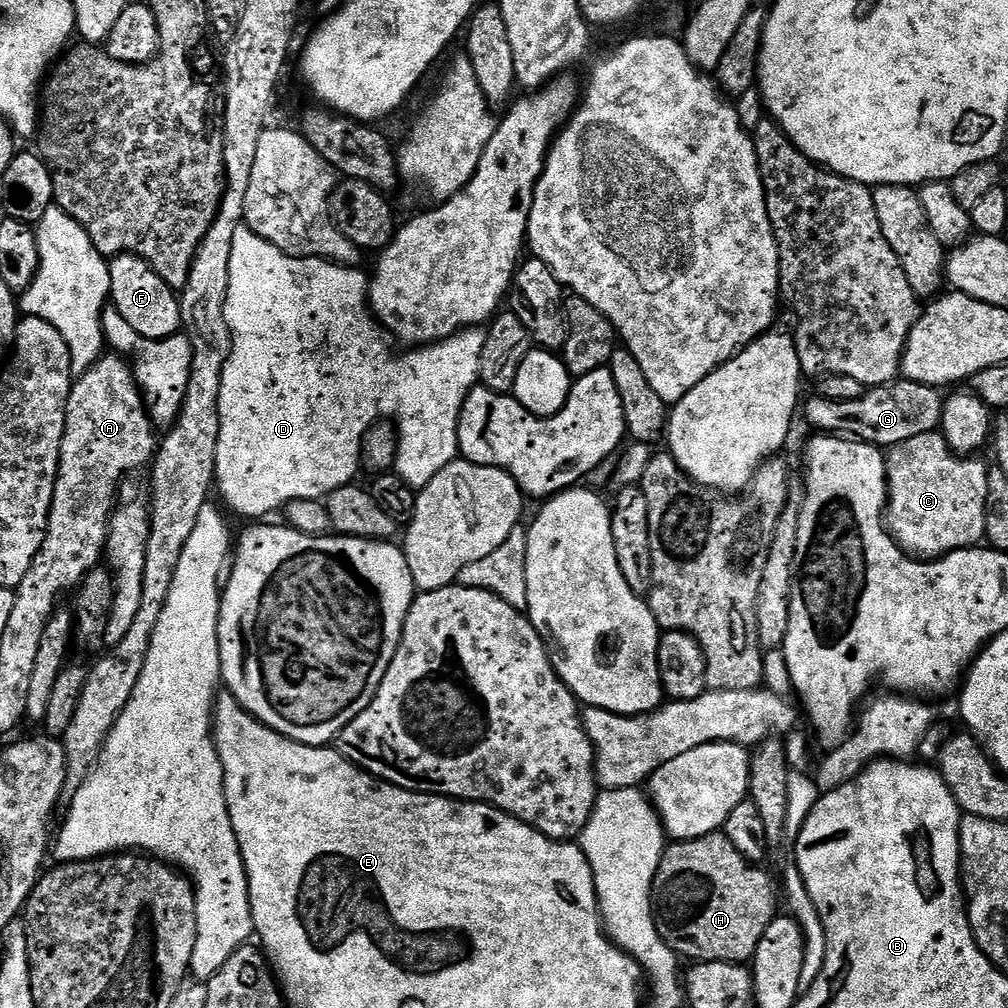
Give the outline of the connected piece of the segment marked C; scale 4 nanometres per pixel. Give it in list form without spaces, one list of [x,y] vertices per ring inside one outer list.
[[[939,431],[930,434],[918,434],[918,438],[910,438],[910,442],[896,444],[887,449],[886,467],[888,470],[888,502],[886,505],[886,527],[892,534],[892,539],[912,558],[939,558],[959,548],[977,547],[986,536],[986,518],[988,517],[988,473],[989,465],[984,465],[980,458],[961,458],[949,451]]]

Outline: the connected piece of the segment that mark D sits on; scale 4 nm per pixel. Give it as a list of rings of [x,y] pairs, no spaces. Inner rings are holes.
[[[247,226],[234,230],[234,244],[230,246],[228,289],[224,303],[224,322],[228,327],[232,348],[229,350],[226,366],[222,370],[222,382],[218,390],[220,429],[216,446],[214,484],[218,492],[220,488],[221,498],[240,516],[264,518],[267,517],[264,516],[267,512],[279,513],[285,504],[295,500],[323,501],[337,483],[336,452],[344,452],[347,448],[355,449],[365,430],[381,418],[394,418],[396,425],[394,472],[409,488],[413,490],[425,488],[447,464],[457,459],[460,412],[464,408],[466,398],[478,384],[482,346],[486,342],[485,329],[480,326],[465,328],[463,332],[455,332],[445,340],[437,340],[435,344],[425,344],[415,350],[404,350],[401,356],[392,356],[391,346],[383,340],[383,336],[386,336],[385,329],[370,315],[368,303],[370,280],[367,275],[364,277],[360,270],[356,266],[333,264],[330,260],[287,256],[285,252],[279,252],[274,245],[267,244],[263,236],[255,236]]]

